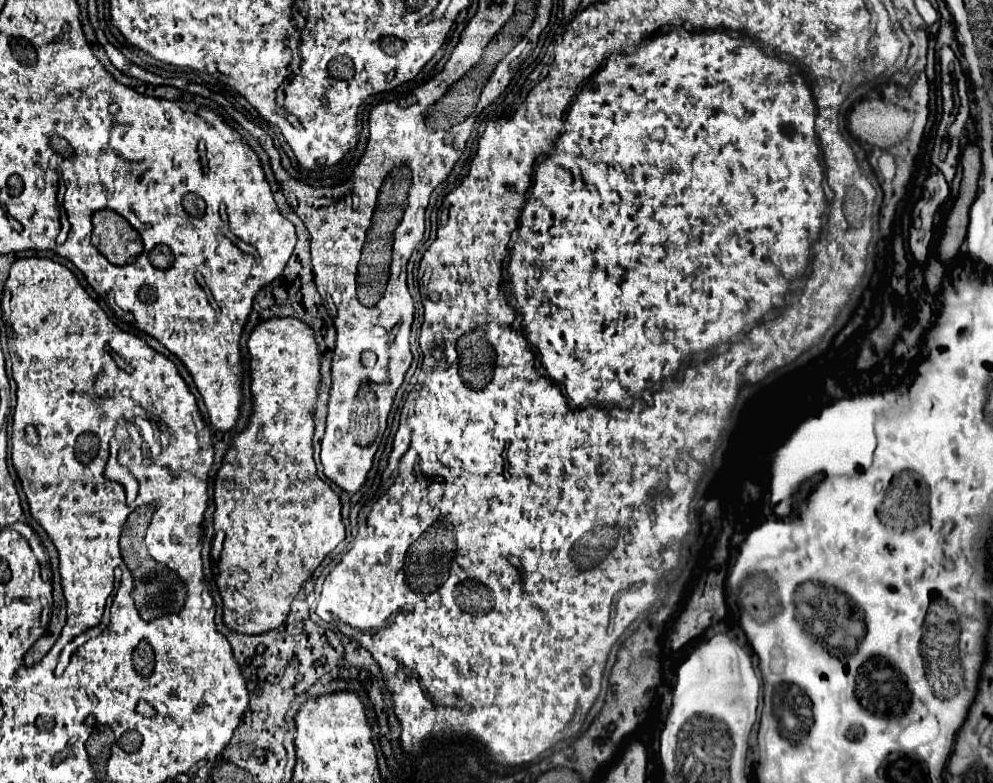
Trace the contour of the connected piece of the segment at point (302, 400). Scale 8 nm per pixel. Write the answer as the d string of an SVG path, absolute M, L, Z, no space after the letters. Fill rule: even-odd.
M272 317L268 321L262 321L256 325L248 339L248 355L250 355L250 377L252 377L252 413L248 419L248 427L238 433L232 439L230 449L224 455L222 467L216 473L214 481L214 527L222 529L226 533L224 547L220 553L220 559L214 563L214 581L218 585L222 603L224 603L224 625L236 633L244 635L260 635L266 631L272 631L284 623L284 619L290 613L290 605L294 597L298 595L300 587L312 577L314 569L330 555L330 551L344 541L344 525L340 517L340 498L318 475L316 475L316 465L312 459L312 435L314 435L314 411L316 411L316 399L318 399L318 387L320 387L320 353L318 353L318 343L314 337L314 329L296 319L296 317Z

